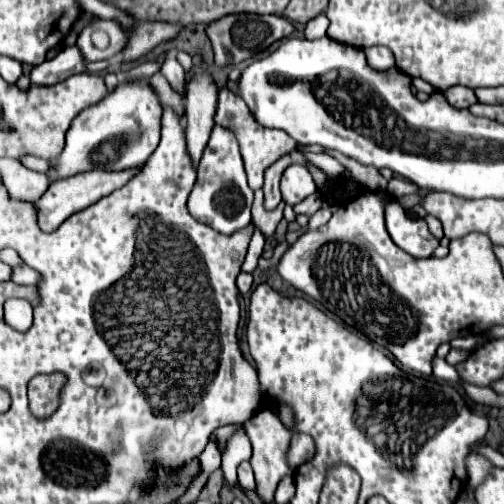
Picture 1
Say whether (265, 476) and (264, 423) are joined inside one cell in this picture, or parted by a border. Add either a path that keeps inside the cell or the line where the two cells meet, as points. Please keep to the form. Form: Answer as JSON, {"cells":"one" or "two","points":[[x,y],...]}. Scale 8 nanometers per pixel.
{"cells":"one","points":[[261,460]]}

